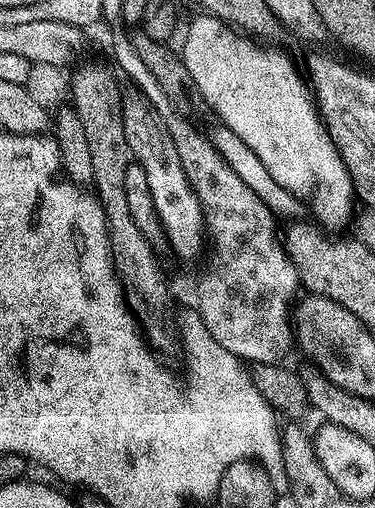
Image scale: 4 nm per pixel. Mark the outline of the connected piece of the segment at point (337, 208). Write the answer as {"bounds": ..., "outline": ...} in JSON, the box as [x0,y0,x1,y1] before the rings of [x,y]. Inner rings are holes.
{"bounds":[181,16,356,227],"outline":[[[202,16],[187,30],[181,57],[193,84],[207,102],[207,109],[220,118],[224,127],[237,134],[260,157],[280,189],[289,190],[301,201],[311,198],[314,221],[324,227],[343,226],[351,218],[351,205],[356,205],[355,189],[349,172],[329,136],[313,101],[308,83],[295,75],[295,68],[277,54],[254,46],[250,37],[230,27],[219,18]]]}

